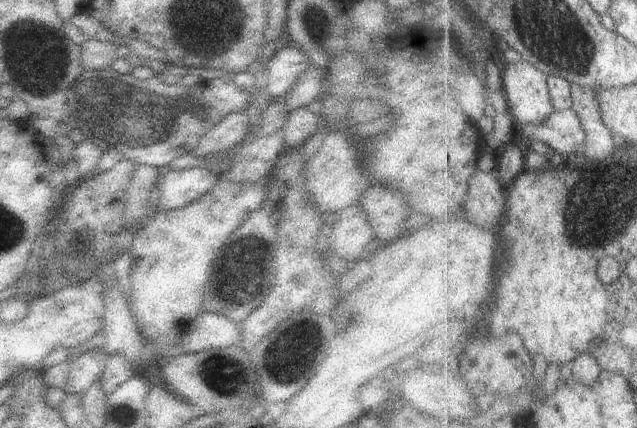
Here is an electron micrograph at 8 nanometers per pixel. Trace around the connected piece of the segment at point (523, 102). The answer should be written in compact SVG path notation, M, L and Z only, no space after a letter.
M522 58L508 63L502 77L502 93L518 127L545 122L554 111L548 75Z

